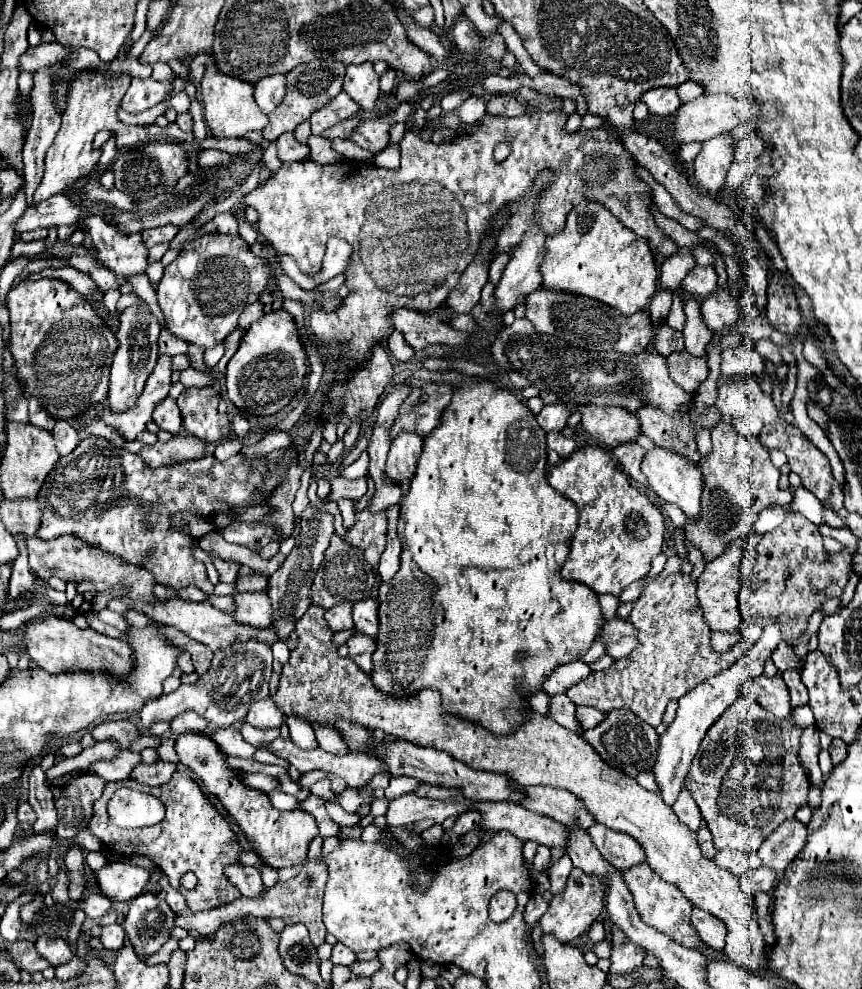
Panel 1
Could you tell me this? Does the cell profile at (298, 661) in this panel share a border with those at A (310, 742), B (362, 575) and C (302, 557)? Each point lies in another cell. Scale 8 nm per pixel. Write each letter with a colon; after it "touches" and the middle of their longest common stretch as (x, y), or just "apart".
A: touches (301, 719)
B: touches (319, 606)
C: touches (301, 617)

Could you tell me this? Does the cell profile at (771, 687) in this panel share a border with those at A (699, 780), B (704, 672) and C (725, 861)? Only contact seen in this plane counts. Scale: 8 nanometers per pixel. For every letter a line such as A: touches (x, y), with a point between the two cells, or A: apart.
A: touches (764, 708)
B: apart
C: apart

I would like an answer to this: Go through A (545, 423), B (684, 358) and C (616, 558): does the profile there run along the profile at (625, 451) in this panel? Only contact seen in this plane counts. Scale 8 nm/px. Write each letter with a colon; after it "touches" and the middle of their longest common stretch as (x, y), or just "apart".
A: apart
B: apart
C: touches (623, 470)

